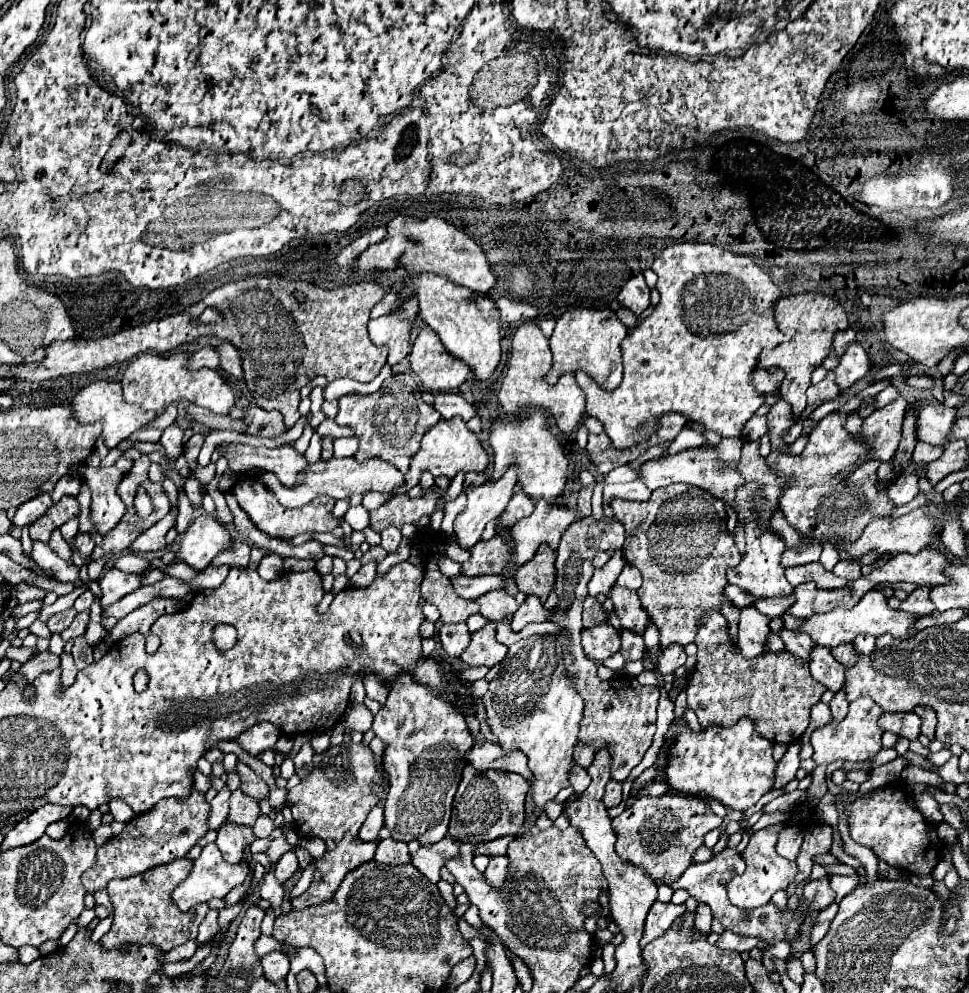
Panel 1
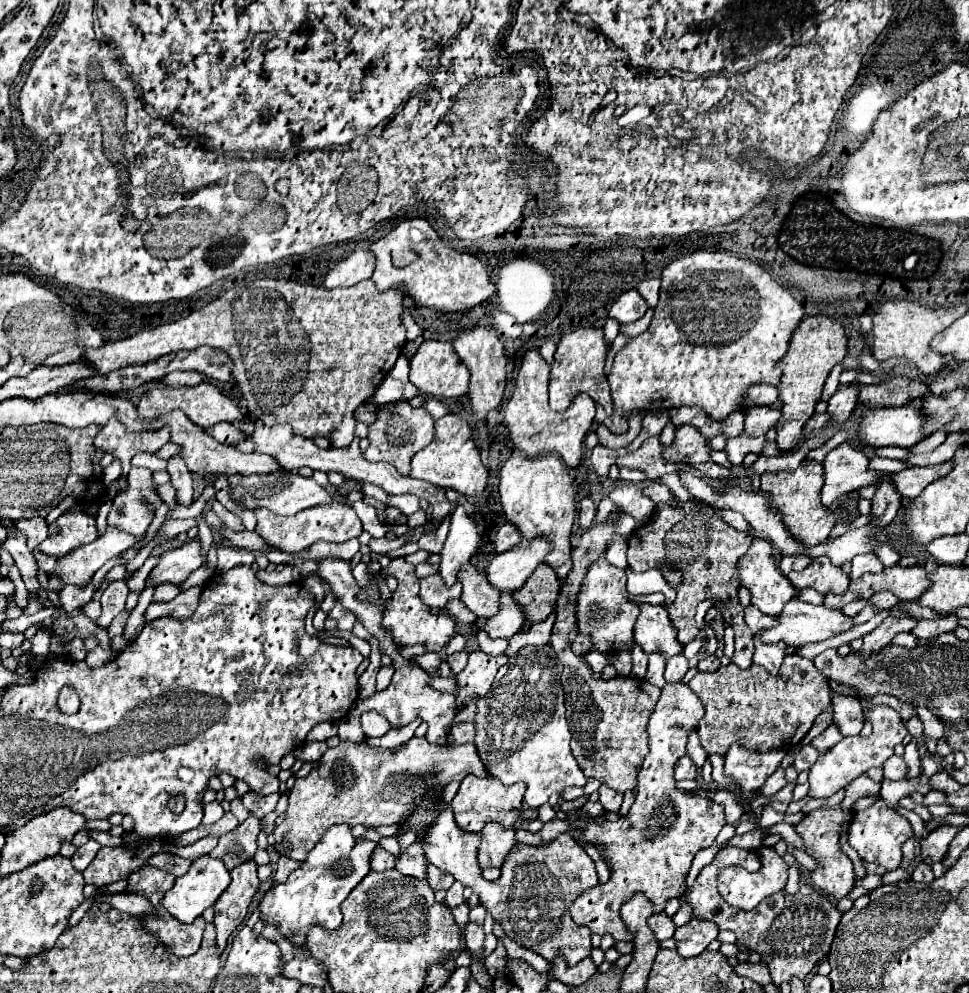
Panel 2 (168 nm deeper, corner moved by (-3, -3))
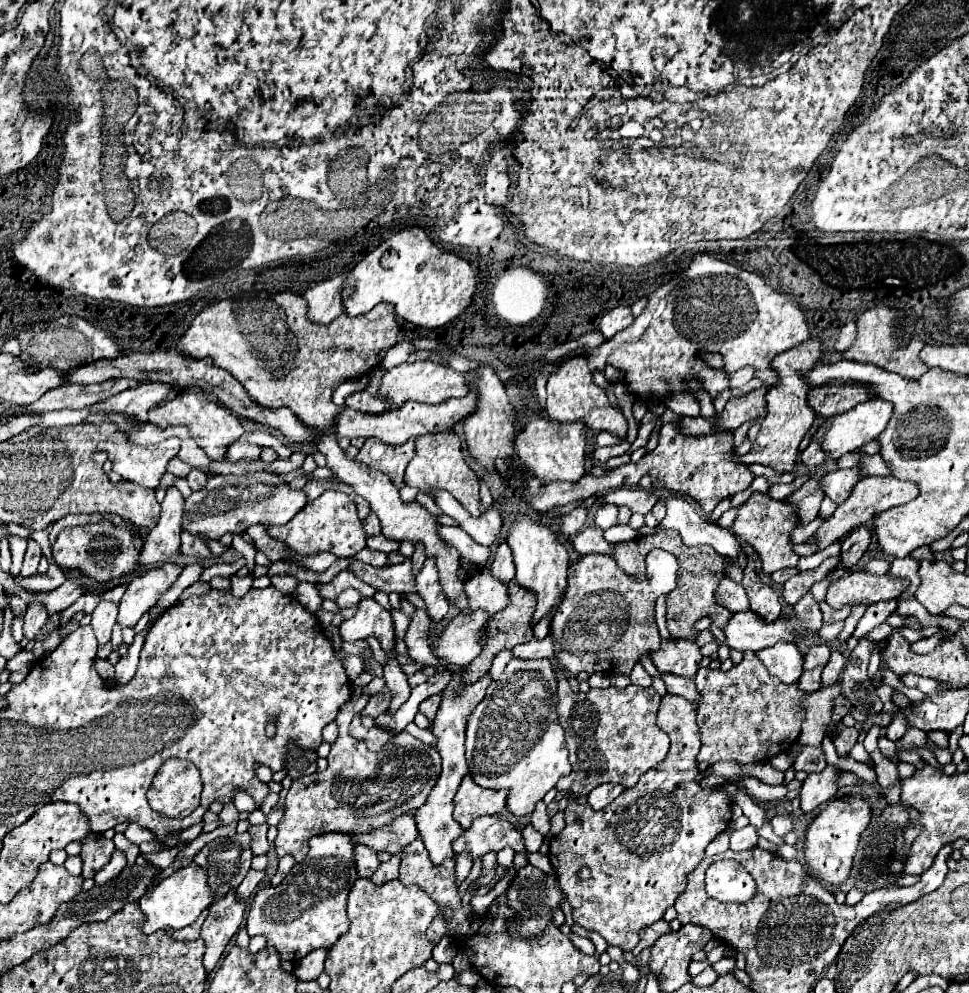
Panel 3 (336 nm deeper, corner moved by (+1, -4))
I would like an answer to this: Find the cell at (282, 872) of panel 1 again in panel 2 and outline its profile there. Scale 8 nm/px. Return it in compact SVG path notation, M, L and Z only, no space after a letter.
M280 856L278 864L276 864L276 870L274 870L274 880L276 882L286 882L290 872L298 870L300 866L302 866L302 862L298 862L294 858L288 858L288 856Z

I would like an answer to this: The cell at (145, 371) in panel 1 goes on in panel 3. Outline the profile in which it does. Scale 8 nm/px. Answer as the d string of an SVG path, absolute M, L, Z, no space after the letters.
M180 391L172 401L166 401L164 407L156 407L156 411L148 413L148 421L156 427L172 427L172 425L186 425L190 431L190 437L198 443L198 447L202 447L206 451L208 457L212 457L214 461L224 461L226 459L226 449L240 439L240 435L244 433L242 423L238 421L238 417L228 411L226 407L220 407L216 401L206 399L206 395L202 391Z

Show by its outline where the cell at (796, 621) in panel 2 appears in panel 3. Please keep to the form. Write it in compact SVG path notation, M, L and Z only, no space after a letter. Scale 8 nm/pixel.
M752 611L732 613L728 625L724 627L726 645L736 651L760 651L772 647L778 641L794 641L798 635L792 631L788 619L778 619L774 623L764 623Z

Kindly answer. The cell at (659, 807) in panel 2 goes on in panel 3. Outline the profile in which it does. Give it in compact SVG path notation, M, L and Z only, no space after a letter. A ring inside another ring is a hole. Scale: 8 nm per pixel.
M666 695L666 697L662 699L662 703L660 703L660 711L658 711L656 725L658 725L664 733L668 733L668 737L670 737L670 741L672 741L672 743L670 743L670 751L668 751L664 763L660 763L660 767L654 767L652 771L644 773L632 789L624 789L622 795L616 797L616 803L604 807L604 811L594 811L588 803L576 803L576 801L572 799L572 801L568 803L566 811L564 811L564 815L566 815L566 827L564 827L564 831L550 839L550 855L548 855L548 857L550 857L550 863L552 863L554 871L556 871L556 875L558 875L560 889L562 889L562 891L566 893L566 897L568 897L568 903L570 903L572 915L574 915L574 921L576 921L580 927L584 927L584 929L590 929L590 931L600 933L600 935L606 939L608 945L618 945L618 947L622 947L624 951L632 951L632 949L638 945L638 933L640 933L640 929L642 929L642 927L648 927L648 925L652 925L652 923L656 923L656 921L660 921L660 919L664 917L664 911L666 911L670 905L674 905L674 901L678 899L678 895L684 893L686 875L692 873L692 871L698 867L698 863L704 859L704 849L708 847L708 843L710 843L716 835L720 835L724 829L728 829L730 819L732 819L732 801L730 801L728 793L726 793L724 789L714 789L714 787L704 789L704 787L700 787L700 783L696 781L696 777L698 777L698 773L700 773L698 767L696 767L696 765L698 765L698 763L696 763L696 755L698 755L698 749L700 749L700 731L698 731L698 727L696 727L696 709L692 707L692 703L684 703L684 699L676 699L676 695ZM582 867L588 867L588 869L590 869L590 879L588 879L588 881L582 881L582 879L578 877L578 871L580 871Z

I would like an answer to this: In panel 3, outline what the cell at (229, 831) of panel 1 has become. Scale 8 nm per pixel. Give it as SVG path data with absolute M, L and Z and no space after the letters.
M230 891L230 895L226 895L224 899L220 899L220 903L214 903L210 907L210 913L200 933L202 941L206 943L206 953L202 961L208 973L214 971L228 941L240 929L242 915L244 915L244 901L238 901L234 891Z

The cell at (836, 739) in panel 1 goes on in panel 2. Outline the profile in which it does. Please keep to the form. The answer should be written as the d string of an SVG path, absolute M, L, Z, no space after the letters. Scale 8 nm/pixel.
M866 704L864 710L864 718L870 720L872 724L872 734L870 736L848 736L842 742L838 742L836 746L832 746L830 750L826 750L824 754L820 754L820 758L814 762L814 766L810 768L810 796L814 798L828 798L832 794L836 794L840 788L844 788L846 784L850 784L856 776L860 776L862 772L866 772L868 768L874 766L882 766L892 754L894 754L894 746L900 744L904 740L904 736L908 734L908 728L904 726L904 722L900 720L898 712L892 710L890 706L884 704Z

